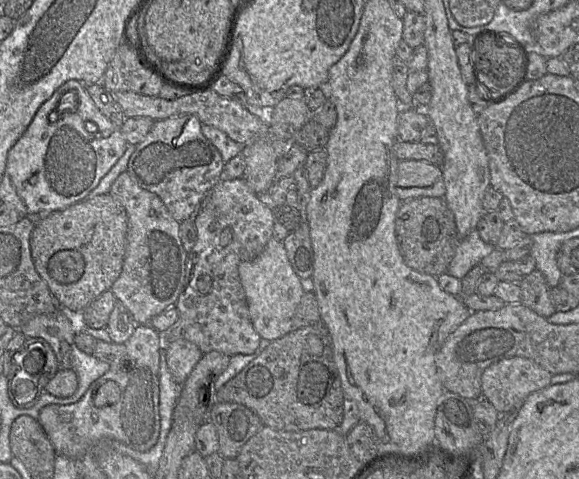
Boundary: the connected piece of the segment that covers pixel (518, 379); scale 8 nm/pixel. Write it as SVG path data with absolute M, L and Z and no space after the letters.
M525 357L502 359L487 367L481 376L482 397L488 400L500 414L522 405L525 399L538 390L551 385L552 374L539 364Z

